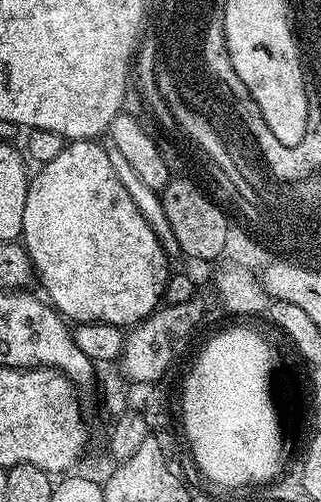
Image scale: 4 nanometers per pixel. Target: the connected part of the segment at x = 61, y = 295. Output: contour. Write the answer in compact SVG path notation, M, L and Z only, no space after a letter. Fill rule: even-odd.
M95 140L68 141L64 145L63 151L55 159L42 163L36 170L39 171L36 174L34 171L33 177L27 183L21 245L27 249L27 254L31 258L31 265L35 268L38 285L43 285L44 292L42 291L42 293L49 299L50 305L54 306L64 318L75 324L80 322L108 322L120 328L134 327L158 310L164 301L163 293L167 287L169 257L162 250L153 228L146 223L145 217L141 216L141 212L138 211L132 196L129 196L124 185L114 175L113 168L109 164L109 156L106 155L104 147Z

